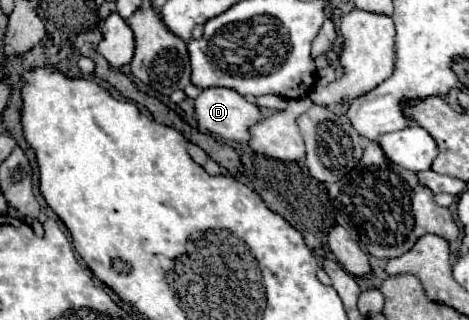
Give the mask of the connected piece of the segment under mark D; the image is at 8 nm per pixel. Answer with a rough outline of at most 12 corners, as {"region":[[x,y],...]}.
{"region":[[230,88],[194,100],[198,130],[248,142],[262,114]]}

